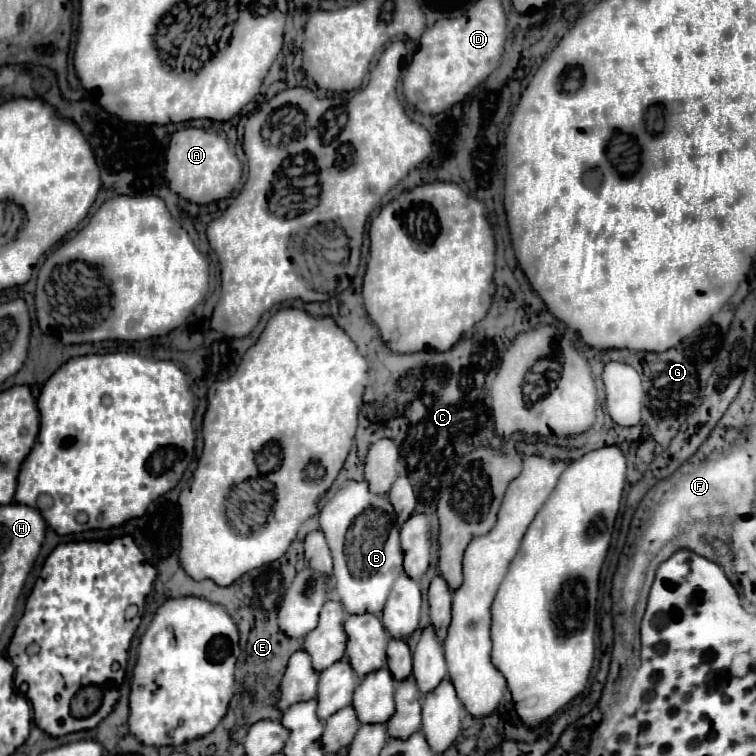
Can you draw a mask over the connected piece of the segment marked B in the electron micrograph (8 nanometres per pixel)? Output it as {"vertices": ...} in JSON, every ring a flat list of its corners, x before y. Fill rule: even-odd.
{"vertices":[[346,481,320,511,320,527,334,557,336,597,348,613,380,613,402,569,400,529,388,493,370,493,368,481]]}

